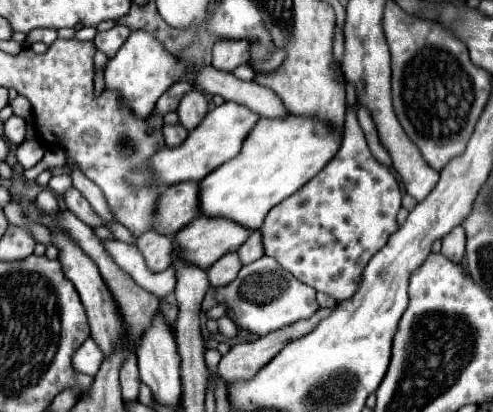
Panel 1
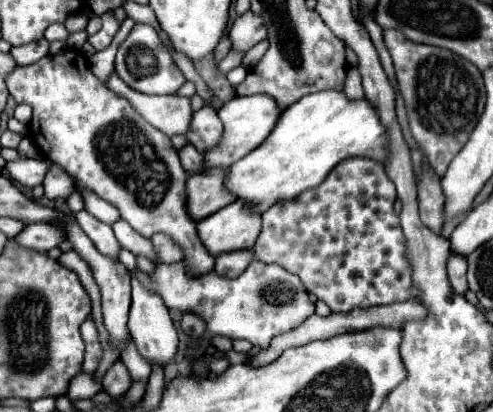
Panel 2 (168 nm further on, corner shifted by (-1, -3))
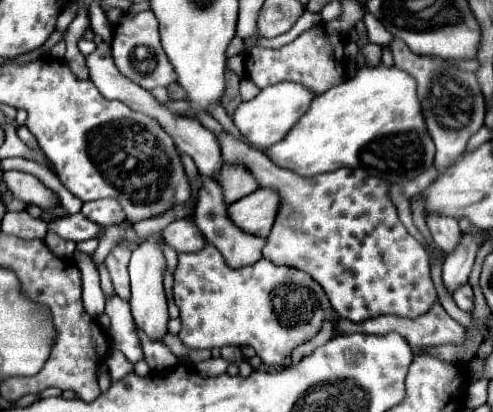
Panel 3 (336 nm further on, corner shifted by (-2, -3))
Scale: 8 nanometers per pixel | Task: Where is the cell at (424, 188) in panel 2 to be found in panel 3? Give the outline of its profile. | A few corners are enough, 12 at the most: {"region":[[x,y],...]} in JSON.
{"region":[[447,216],[427,218],[437,246],[447,254],[463,232]]}

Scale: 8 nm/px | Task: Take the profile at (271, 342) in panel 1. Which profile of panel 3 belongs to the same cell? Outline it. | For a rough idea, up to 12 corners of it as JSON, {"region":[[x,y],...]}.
{"region":[[439,302],[421,318],[379,316],[341,334],[401,334],[413,350],[465,344],[467,328]]}

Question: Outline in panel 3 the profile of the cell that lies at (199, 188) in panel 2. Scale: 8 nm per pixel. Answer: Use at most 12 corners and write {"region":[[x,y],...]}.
{"region":[[243,166],[221,168],[225,202],[233,204],[259,188]]}

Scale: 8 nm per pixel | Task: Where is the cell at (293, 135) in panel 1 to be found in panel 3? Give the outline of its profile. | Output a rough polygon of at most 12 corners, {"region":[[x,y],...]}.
{"region":[[383,62],[319,94],[269,158],[299,176],[433,166],[415,78]]}

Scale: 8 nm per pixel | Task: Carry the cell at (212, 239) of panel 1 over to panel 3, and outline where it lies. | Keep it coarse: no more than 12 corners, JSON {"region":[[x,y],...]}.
{"region":[[265,188],[229,206],[239,228],[269,236],[279,194]]}

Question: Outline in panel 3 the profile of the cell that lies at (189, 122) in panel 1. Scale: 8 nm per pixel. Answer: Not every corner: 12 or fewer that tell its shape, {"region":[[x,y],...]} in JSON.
{"region":[[219,134],[275,188],[263,258],[311,274],[339,318],[417,318],[437,292],[387,182],[299,178]]}

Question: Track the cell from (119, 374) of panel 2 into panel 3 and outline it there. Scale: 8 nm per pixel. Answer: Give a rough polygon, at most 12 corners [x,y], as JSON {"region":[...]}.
{"region":[[113,348],[107,358],[111,380],[121,380],[133,364]]}

